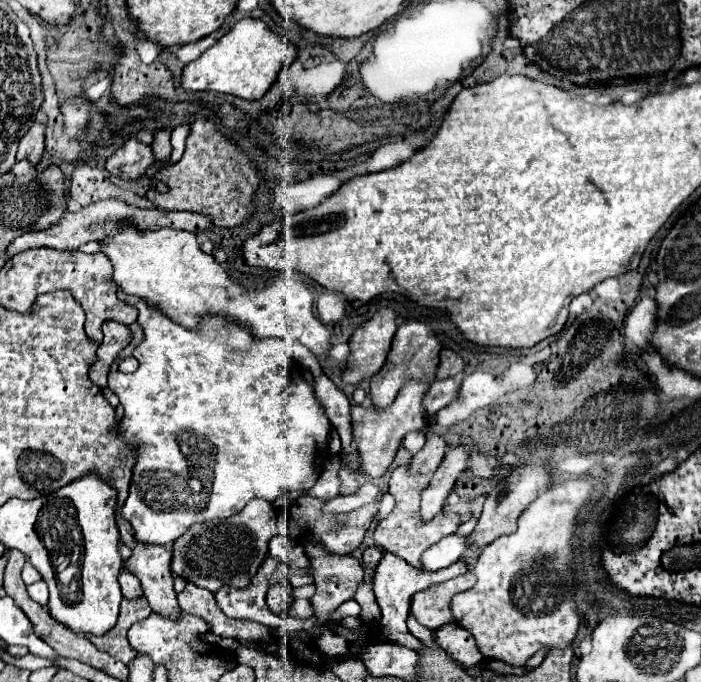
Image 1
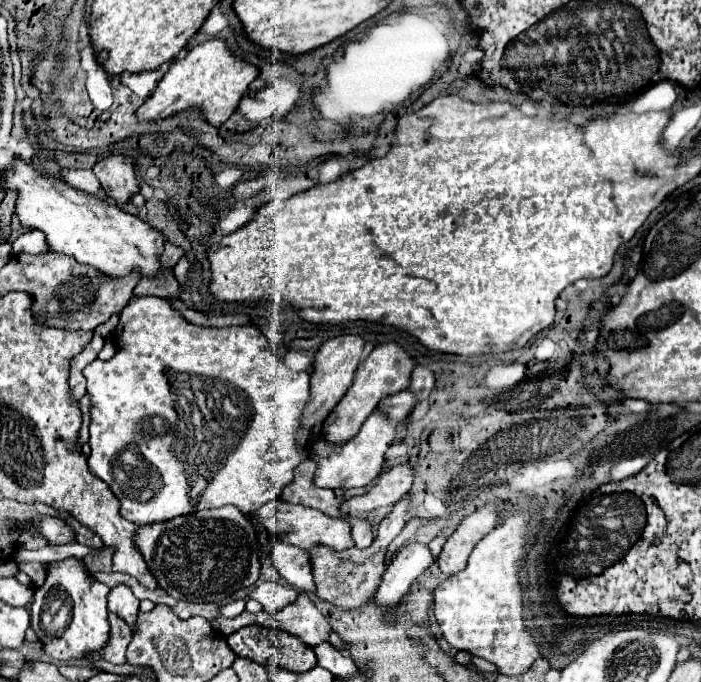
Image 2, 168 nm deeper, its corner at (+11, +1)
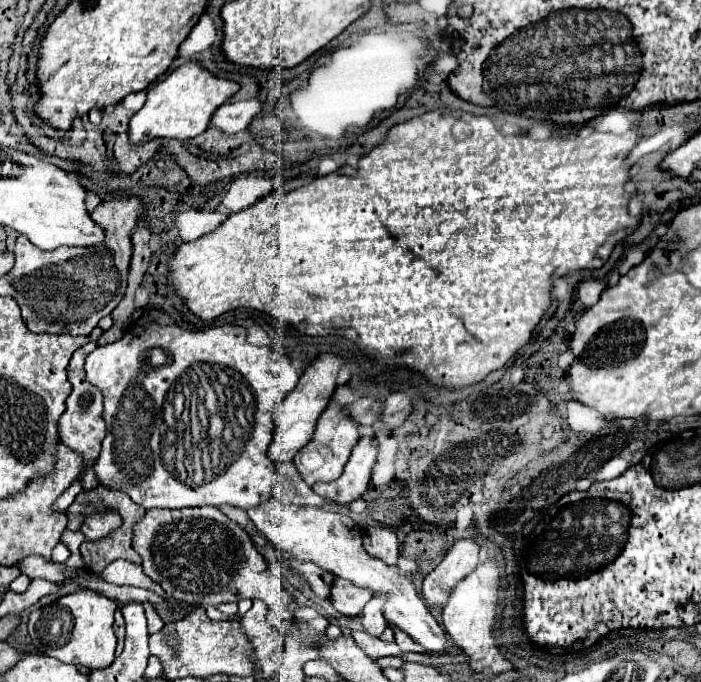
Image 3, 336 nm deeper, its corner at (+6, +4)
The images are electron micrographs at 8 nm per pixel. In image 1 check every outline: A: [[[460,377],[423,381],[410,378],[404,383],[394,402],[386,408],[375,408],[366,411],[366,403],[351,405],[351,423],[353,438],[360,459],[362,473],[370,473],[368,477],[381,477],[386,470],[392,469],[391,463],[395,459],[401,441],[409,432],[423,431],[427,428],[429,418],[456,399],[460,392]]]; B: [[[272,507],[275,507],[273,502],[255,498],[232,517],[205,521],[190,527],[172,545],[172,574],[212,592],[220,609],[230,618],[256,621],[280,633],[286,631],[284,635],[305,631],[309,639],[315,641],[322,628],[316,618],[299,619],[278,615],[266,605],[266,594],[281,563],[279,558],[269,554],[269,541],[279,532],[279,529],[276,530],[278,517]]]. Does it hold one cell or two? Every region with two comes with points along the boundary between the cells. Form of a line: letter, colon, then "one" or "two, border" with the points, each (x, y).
A: two, border (433, 381), (427, 389), (422, 402), (423, 409), (428, 418)
B: two, border (269, 554), (245, 585), (237, 587), (226, 583), (222, 584), (212, 593)

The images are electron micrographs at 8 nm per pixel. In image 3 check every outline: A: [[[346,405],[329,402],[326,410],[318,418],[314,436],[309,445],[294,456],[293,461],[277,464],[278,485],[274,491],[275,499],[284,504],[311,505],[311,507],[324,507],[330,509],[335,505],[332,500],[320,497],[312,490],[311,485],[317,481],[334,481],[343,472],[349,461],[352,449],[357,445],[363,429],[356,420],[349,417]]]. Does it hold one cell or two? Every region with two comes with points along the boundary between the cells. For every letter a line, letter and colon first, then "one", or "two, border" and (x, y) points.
A: two, border (293, 461), (301, 477), (310, 486)

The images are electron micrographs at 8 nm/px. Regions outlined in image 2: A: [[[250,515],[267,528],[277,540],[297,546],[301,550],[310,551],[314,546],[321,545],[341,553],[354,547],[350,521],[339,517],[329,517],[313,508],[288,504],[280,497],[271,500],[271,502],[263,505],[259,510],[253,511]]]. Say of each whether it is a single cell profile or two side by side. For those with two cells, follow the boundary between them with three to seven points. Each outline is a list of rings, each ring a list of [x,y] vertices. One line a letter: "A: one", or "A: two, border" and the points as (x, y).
A: one

